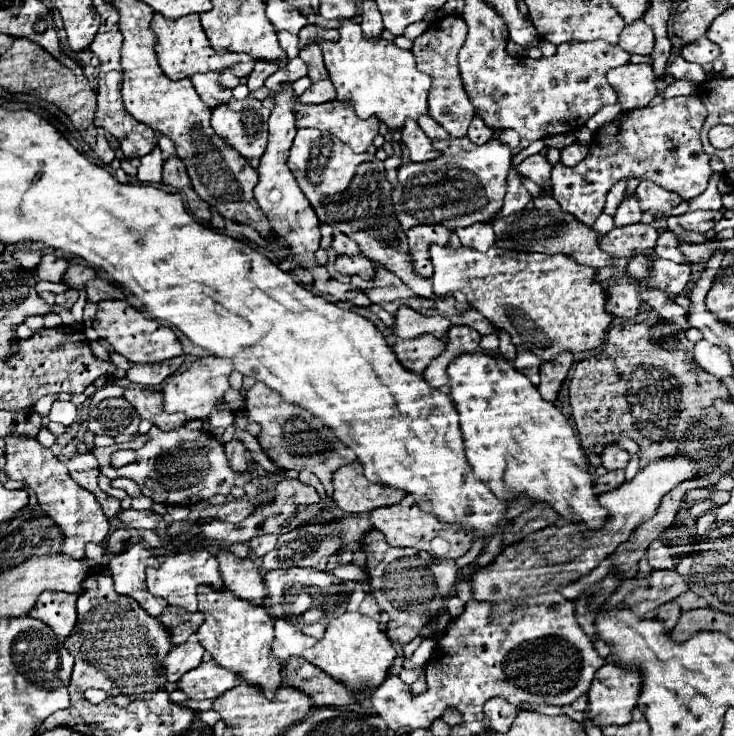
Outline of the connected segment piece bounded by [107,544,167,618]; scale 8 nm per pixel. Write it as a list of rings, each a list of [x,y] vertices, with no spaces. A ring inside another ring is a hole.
[[[133,544],[125,552],[113,556],[107,566],[117,594],[131,596],[153,618],[159,618],[167,608],[167,602],[151,596],[145,586],[145,570],[149,566],[157,568],[157,564],[161,564],[161,558],[153,556],[153,550],[145,548],[143,544]]]

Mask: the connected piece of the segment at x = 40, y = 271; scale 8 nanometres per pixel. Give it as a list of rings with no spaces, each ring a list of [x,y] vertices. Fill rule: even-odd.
[[[47,254],[47,256],[43,256],[41,264],[37,266],[37,276],[41,280],[49,280],[49,282],[63,282],[65,268],[69,268],[69,262],[65,258]]]

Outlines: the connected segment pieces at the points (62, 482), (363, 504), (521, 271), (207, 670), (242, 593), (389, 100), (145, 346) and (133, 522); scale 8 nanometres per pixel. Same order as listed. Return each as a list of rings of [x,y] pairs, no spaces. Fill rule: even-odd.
[[[7,436],[5,442],[7,442],[7,448],[5,448],[7,478],[19,480],[25,486],[29,486],[29,490],[35,492],[43,512],[61,530],[63,546],[59,552],[69,554],[75,560],[83,560],[85,544],[89,544],[89,542],[103,544],[111,530],[109,520],[103,516],[101,506],[97,504],[95,496],[89,494],[85,488],[73,484],[73,478],[67,474],[67,466],[59,458],[55,458],[51,450],[45,450],[37,440],[23,438],[23,436]]]
[[[359,460],[339,468],[333,474],[333,486],[335,486],[333,500],[343,512],[349,514],[361,514],[381,506],[391,506],[407,496],[407,492],[393,490],[389,486],[377,486],[365,480]]]
[[[433,244],[433,246],[431,246],[431,262],[433,262],[433,276],[431,276],[431,280],[433,280],[433,290],[435,290],[437,296],[447,296],[447,294],[453,292],[453,290],[461,290],[461,292],[467,296],[467,300],[473,304],[475,310],[479,310],[497,330],[505,330],[505,332],[511,336],[511,340],[513,340],[515,346],[529,348],[529,352],[537,354],[543,362],[553,360],[553,356],[557,356],[557,354],[561,354],[561,352],[577,354],[577,352],[589,352],[589,350],[599,348],[599,346],[603,344],[603,340],[605,340],[605,334],[607,334],[611,322],[613,322],[613,316],[605,312],[605,292],[603,292],[601,284],[593,282],[595,270],[589,268],[589,266],[579,266],[579,264],[575,264],[575,260],[569,258],[569,256],[565,256],[565,254],[553,254],[553,256],[549,256],[549,254],[507,252],[507,250],[501,250],[501,248],[497,248],[497,246],[491,246],[485,254],[481,254],[481,252],[471,250],[471,248],[453,250],[451,246],[437,246],[437,244]]]
[[[205,662],[193,668],[191,672],[185,672],[183,678],[177,682],[177,688],[183,690],[191,700],[215,700],[223,692],[231,690],[233,686],[241,684],[243,680],[225,668],[217,668],[217,664]]]
[[[225,550],[219,552],[217,560],[227,590],[231,590],[235,596],[239,596],[245,602],[265,606],[267,586],[261,572],[257,572],[253,560],[237,558],[235,554]]]
[[[341,20],[341,28],[339,28],[339,42],[321,42],[321,50],[325,56],[325,66],[329,70],[329,78],[333,82],[333,86],[337,88],[337,100],[341,102],[351,102],[353,110],[359,118],[379,118],[381,122],[385,122],[391,130],[401,130],[405,126],[407,118],[417,120],[421,114],[427,114],[427,92],[431,86],[431,78],[423,72],[419,72],[415,68],[415,58],[409,50],[401,50],[395,44],[387,42],[387,40],[367,40],[361,32],[361,26],[351,22],[351,20]]]
[[[103,300],[99,302],[99,310],[93,322],[93,328],[97,330],[99,338],[107,340],[113,350],[121,356],[125,356],[129,362],[135,364],[153,364],[153,362],[163,362],[175,356],[183,354],[181,342],[177,340],[175,332],[167,326],[161,326],[157,320],[145,318],[139,310],[129,306],[123,300]]]
[[[121,510],[119,514],[117,514],[117,518],[125,524],[125,526],[129,526],[129,528],[149,528],[149,530],[153,530],[155,526],[157,526],[157,522],[161,522],[163,520],[163,516],[159,516],[159,514],[155,514],[153,510]]]

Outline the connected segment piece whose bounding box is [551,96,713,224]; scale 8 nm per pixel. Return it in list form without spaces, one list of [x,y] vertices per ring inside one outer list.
[[[677,96],[657,106],[619,114],[593,134],[585,160],[573,168],[565,168],[563,164],[553,166],[553,198],[583,224],[593,224],[599,218],[607,192],[619,180],[651,180],[669,192],[677,192],[685,202],[697,198],[713,176],[713,168],[709,166],[711,156],[703,152],[699,140],[705,116],[707,112],[699,96]]]

